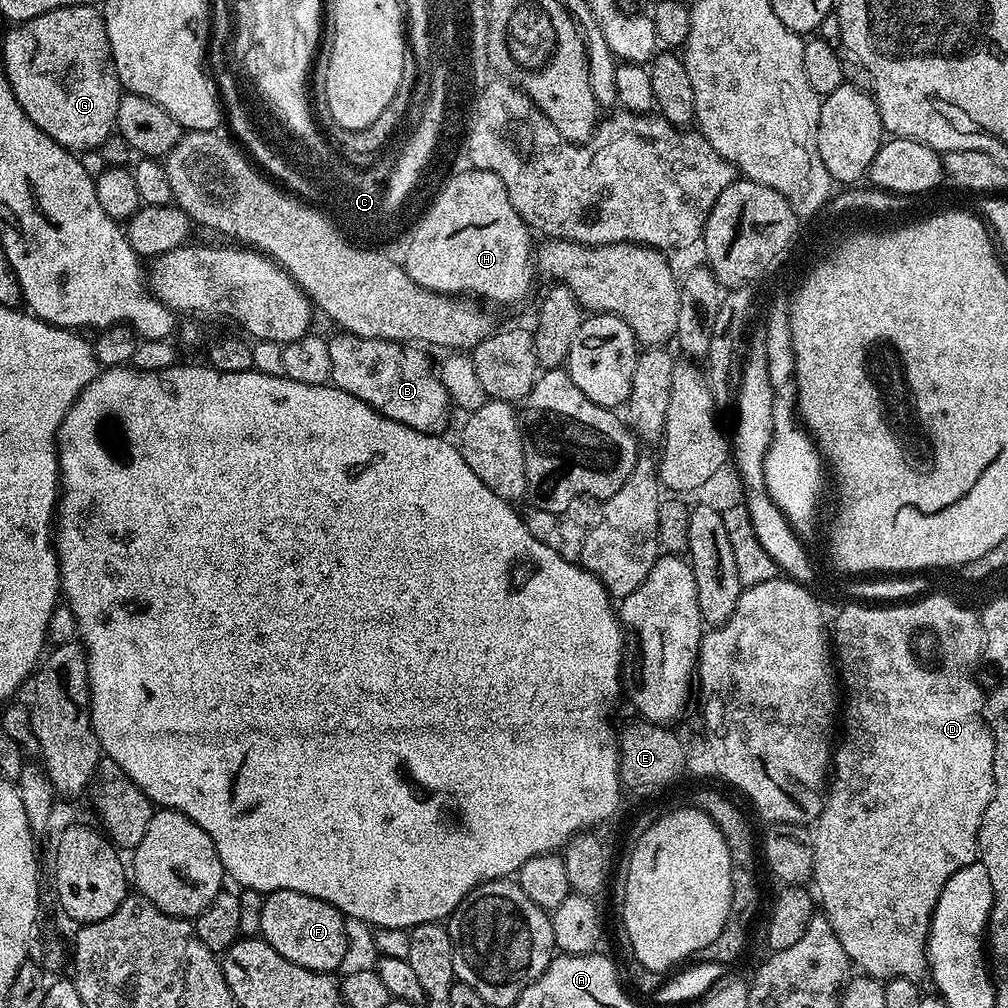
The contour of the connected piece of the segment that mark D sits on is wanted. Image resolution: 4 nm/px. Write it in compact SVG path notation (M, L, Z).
M933 594L925 595L923 598L913 599L911 602L897 602L891 606L869 606L867 603L861 602L848 602L844 609L836 616L836 640L834 636L834 660L838 665L838 676L842 681L842 728L844 724L844 737L839 737L838 743L835 745L832 753L832 759L830 761L830 783L826 788L826 795L824 798L824 808L820 811L820 816L814 822L814 827L810 832L810 839L812 842L812 849L814 850L814 870L812 871L811 883L816 884L814 887L815 895L818 897L818 904L822 907L822 914L830 922L830 926L834 930L834 934L838 934L838 942L842 942L842 950L846 950L849 961L853 965L856 964L860 967L861 973L867 974L881 982L887 982L894 979L896 976L901 976L907 980L913 980L920 982L925 979L928 970L928 953L926 951L928 946L928 927L932 921L932 911L934 906L938 902L938 894L942 894L942 886L946 886L946 882L950 877L953 876L958 870L962 870L962 866L970 866L971 864L977 863L978 860L978 845L980 843L980 827L982 826L982 818L984 817L984 811L986 806L990 806L992 801L992 794L996 790L996 783L994 782L994 738L992 737L992 731L988 729L988 722L984 718L984 706L986 703L986 692L985 689L980 689L970 677L964 672L959 672L956 668L927 668L926 665L920 664L918 657L912 653L912 635L915 632L920 632L925 628L926 631L932 632L934 639L940 643L940 648L945 652L944 660L948 664L964 664L968 660L968 656L963 652L963 648L969 652L972 656L980 656L982 652L982 645L984 642L984 631L980 625L980 617L974 611L971 612L968 608L963 608L960 604L955 604L948 596L932 596Z

